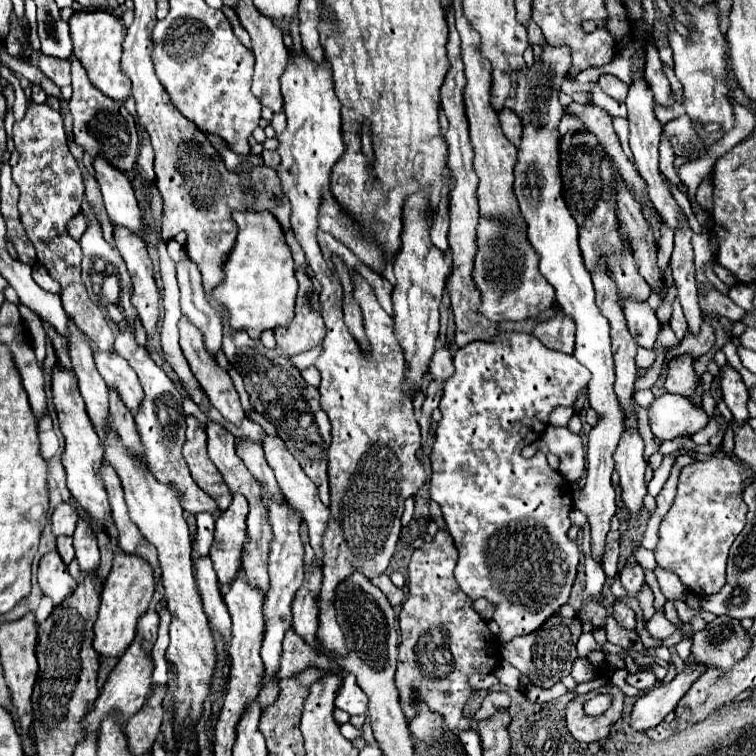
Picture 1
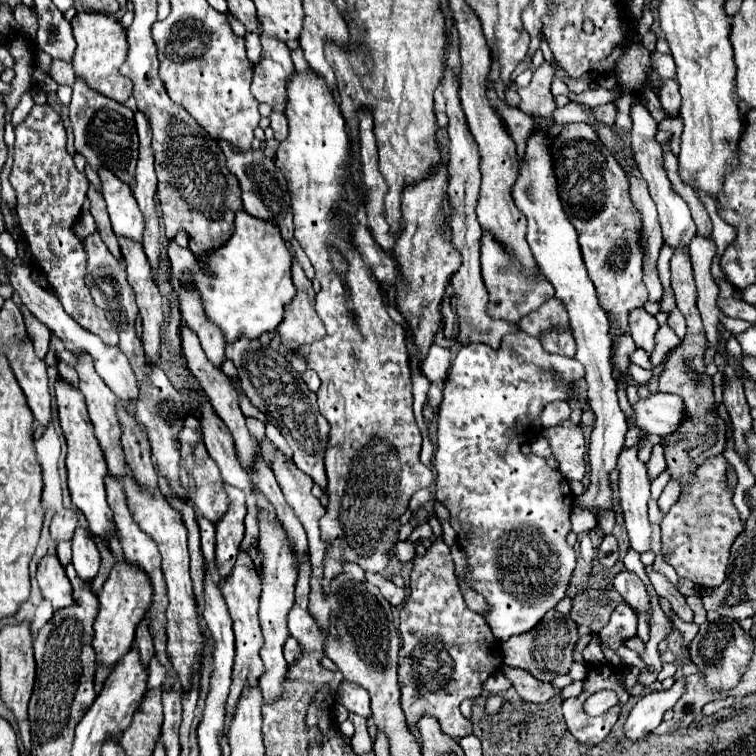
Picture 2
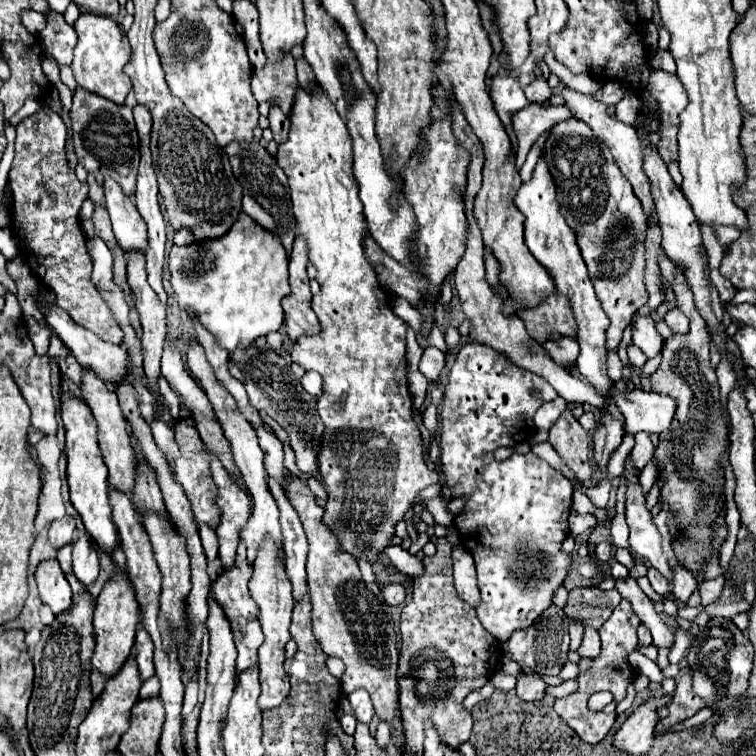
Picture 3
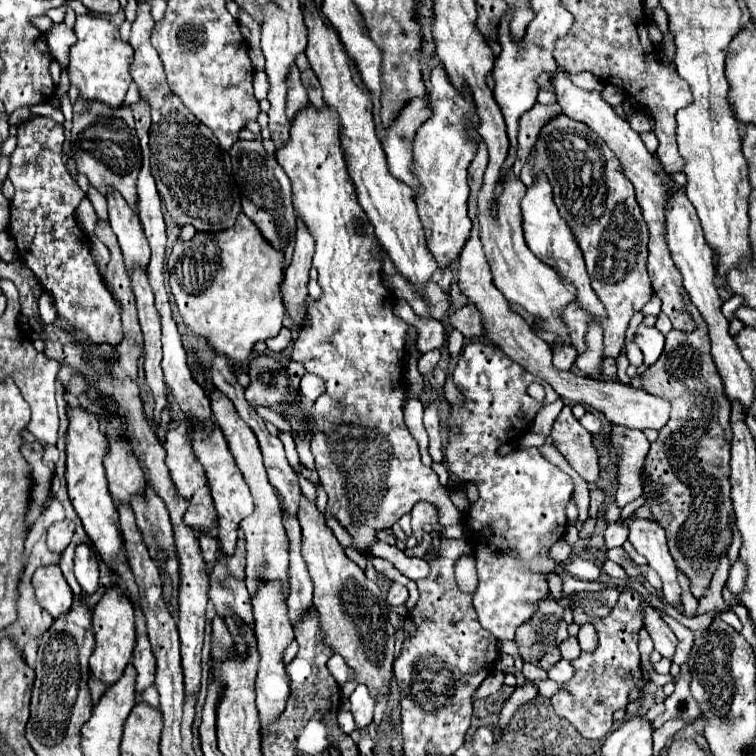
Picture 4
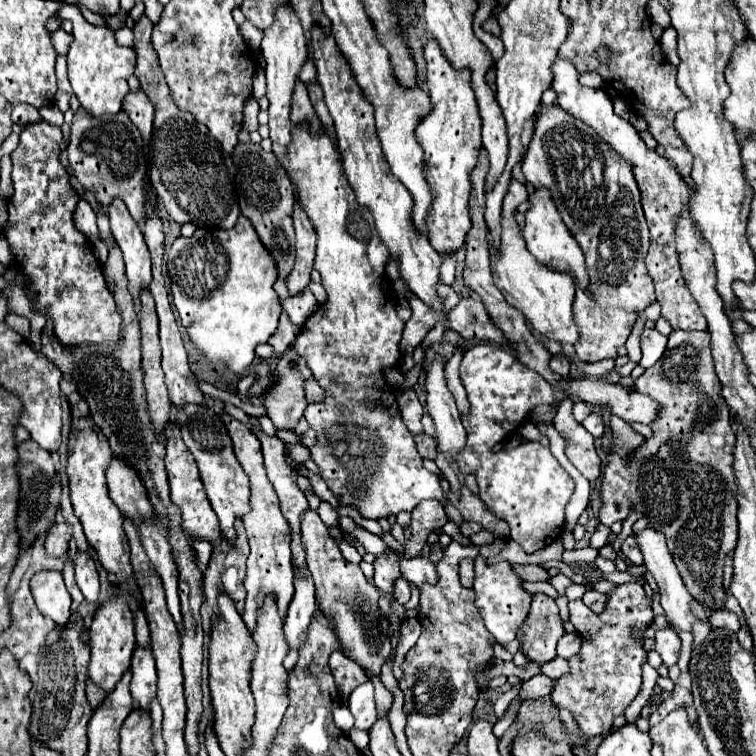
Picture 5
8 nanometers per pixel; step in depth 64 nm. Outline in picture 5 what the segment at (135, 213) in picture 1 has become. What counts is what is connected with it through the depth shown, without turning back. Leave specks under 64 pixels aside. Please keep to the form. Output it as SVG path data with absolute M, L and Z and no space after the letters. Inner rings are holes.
M112 200L108 208L110 216L110 228L112 236L116 238L120 250L124 252L126 262L126 276L128 276L128 290L134 296L134 302L138 304L140 290L150 284L150 252L146 248L144 236L140 226L130 216L126 204L122 200Z

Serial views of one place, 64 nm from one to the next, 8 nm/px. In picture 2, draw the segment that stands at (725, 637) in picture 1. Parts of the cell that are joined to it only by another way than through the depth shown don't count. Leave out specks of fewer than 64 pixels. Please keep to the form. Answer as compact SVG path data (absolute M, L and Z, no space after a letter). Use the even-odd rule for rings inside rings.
M720 616L714 622L704 622L690 642L690 658L698 666L698 670L706 676L706 686L710 690L730 690L738 684L744 674L750 658L752 658L752 638L748 632L740 628L736 620Z

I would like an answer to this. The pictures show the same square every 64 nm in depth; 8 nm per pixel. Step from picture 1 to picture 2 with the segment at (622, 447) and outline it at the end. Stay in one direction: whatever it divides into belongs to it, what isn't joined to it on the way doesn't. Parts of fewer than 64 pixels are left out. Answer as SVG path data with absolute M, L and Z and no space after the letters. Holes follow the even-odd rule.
M640 444L621 450L617 459L620 472L620 504L624 510L624 522L628 528L630 544L636 552L650 550L650 522L648 522L648 498L650 480L646 474L646 464L638 460Z

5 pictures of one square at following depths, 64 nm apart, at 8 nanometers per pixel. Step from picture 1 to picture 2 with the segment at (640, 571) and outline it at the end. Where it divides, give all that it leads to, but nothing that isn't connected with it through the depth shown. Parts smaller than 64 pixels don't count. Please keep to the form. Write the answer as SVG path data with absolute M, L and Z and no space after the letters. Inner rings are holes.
M620 572L614 578L614 588L624 596L624 600L636 608L638 612L650 614L650 596L642 584L642 580L638 578L638 574L634 572Z

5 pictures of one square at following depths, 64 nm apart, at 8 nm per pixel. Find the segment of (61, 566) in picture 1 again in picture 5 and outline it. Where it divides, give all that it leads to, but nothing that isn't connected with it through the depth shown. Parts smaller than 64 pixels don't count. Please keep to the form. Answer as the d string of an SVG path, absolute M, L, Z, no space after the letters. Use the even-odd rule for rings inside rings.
M54 570L36 572L30 580L30 588L36 606L44 616L52 618L56 624L68 624L72 598L64 586L62 572L54 572Z

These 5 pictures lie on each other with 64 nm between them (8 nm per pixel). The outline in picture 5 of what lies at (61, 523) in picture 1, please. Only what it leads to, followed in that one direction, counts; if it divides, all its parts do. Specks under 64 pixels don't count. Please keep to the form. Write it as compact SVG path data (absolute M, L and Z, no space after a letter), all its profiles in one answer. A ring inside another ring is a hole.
M54 524L46 536L46 552L48 556L64 556L68 552L68 542L72 538L72 528L64 524Z

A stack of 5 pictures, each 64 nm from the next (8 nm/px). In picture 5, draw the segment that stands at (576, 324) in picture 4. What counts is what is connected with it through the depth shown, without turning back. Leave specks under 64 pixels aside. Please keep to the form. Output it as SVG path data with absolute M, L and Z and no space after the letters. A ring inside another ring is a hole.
M542 106L536 118L534 136L526 152L522 172L534 188L550 188L552 200L562 214L564 224L580 244L586 256L586 268L590 274L590 292L594 298L588 298L580 288L574 300L574 322L578 324L580 338L574 348L578 357L588 363L604 358L616 358L616 350L626 342L632 332L632 326L638 318L638 312L656 300L654 284L648 276L644 258L648 252L648 226L640 206L640 190L632 176L630 164L622 160L610 144L606 144L588 124L576 120L560 106Z

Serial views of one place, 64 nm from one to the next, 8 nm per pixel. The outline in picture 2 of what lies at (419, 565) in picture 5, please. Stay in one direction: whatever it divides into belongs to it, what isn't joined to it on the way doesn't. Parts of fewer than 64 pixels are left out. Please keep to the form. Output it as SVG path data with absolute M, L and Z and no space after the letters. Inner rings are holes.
M398 542L396 546L394 546L394 552L396 552L396 556L404 562L404 564L410 564L412 562L412 558L414 558L414 554L416 554L416 544L414 542Z

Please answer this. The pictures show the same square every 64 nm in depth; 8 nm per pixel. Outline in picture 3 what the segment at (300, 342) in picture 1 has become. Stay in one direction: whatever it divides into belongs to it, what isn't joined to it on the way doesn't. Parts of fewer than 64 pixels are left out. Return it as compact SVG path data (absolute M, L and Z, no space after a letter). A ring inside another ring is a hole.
M302 236L296 238L292 254L290 254L290 288L292 294L282 300L282 308L286 312L284 318L284 330L290 338L290 342L296 342L300 336L314 336L320 332L318 318L312 310L312 292L308 284L308 274L306 274L306 264L308 264L308 254L306 254L306 242Z

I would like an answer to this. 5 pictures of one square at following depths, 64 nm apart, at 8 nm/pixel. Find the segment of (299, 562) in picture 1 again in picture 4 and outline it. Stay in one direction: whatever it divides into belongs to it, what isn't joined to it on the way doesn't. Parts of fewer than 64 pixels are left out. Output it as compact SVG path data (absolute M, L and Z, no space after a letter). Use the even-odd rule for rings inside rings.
M258 584L258 592L252 598L254 618L256 618L256 640L260 654L260 670L256 678L256 704L260 712L262 726L272 724L288 702L288 674L284 670L282 654L286 646L294 640L290 620L286 620L286 596L282 596L282 584Z

